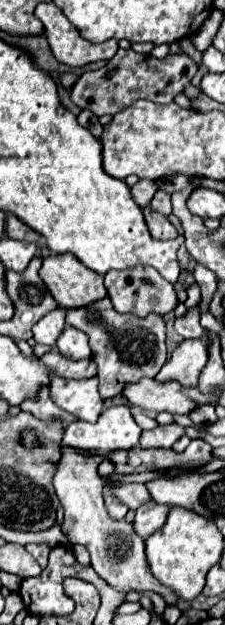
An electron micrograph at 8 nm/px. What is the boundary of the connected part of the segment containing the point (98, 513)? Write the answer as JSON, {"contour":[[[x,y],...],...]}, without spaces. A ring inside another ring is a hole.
{"contour":[[[64,448],[62,458],[58,462],[58,470],[54,474],[54,488],[58,494],[60,504],[64,506],[64,522],[60,524],[62,532],[68,538],[70,546],[82,544],[90,552],[92,568],[96,570],[102,580],[106,580],[114,590],[126,594],[130,590],[134,592],[156,592],[160,594],[168,606],[176,606],[180,596],[172,588],[166,588],[160,584],[150,570],[146,568],[146,554],[144,554],[144,540],[134,532],[132,524],[126,520],[114,520],[108,516],[108,510],[102,500],[104,482],[98,476],[96,468],[100,464],[102,456],[98,454],[84,454],[74,448]],[[118,536],[118,540],[116,540]]]}

